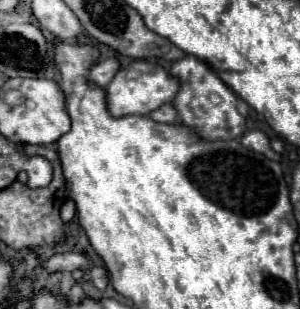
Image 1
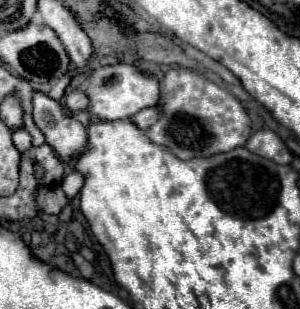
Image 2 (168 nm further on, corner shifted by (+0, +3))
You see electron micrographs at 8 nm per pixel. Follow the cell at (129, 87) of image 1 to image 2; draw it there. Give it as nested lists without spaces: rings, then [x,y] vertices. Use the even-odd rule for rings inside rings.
[[[112,64],[92,70],[82,84],[84,94],[88,96],[88,110],[98,120],[126,120],[132,114],[158,104],[158,80],[152,74],[142,74],[130,64]]]

